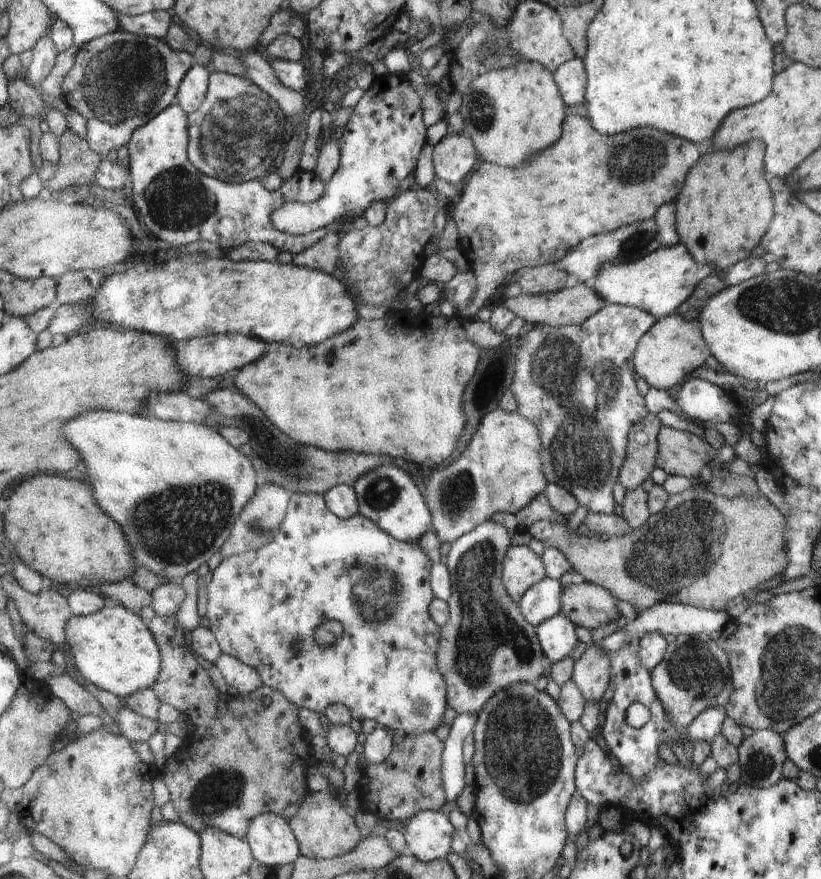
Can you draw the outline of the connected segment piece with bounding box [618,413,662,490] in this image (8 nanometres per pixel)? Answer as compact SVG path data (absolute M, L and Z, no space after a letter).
M653 413L634 424L628 443L628 455L621 469L621 480L618 480L625 490L640 487L651 476L655 468L657 435L661 427L658 416Z

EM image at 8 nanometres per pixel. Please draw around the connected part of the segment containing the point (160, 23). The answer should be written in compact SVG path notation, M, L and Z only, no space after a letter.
M149 12L143 15L117 14L120 28L126 29L135 35L146 35L164 39L168 36L174 20L170 12Z

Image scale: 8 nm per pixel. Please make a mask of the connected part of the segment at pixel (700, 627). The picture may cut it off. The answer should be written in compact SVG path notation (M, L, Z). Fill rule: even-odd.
M662 602L662 604L656 604L652 608L639 610L638 617L634 620L625 622L624 628L618 629L614 634L602 638L600 642L596 644L598 648L602 648L604 652L608 654L614 654L620 651L620 648L624 648L628 642L632 640L638 640L646 634L654 634L654 632L660 632L664 637L667 634L698 636L700 634L711 635L713 632L722 631L722 628L728 622L730 616L726 609L723 610L711 610L693 605L681 604L680 602Z

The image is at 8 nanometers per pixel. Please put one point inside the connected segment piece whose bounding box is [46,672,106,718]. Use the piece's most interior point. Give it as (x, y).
(76, 697)

